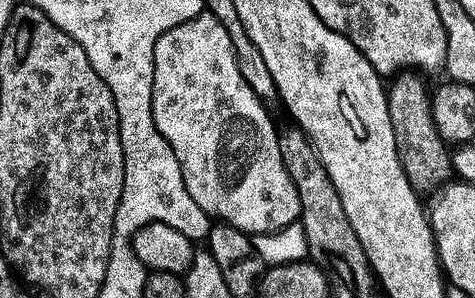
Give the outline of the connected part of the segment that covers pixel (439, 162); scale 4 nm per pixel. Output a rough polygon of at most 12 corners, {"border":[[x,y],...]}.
{"border":[[419,73],[386,93],[400,163],[427,196],[453,177]]}

